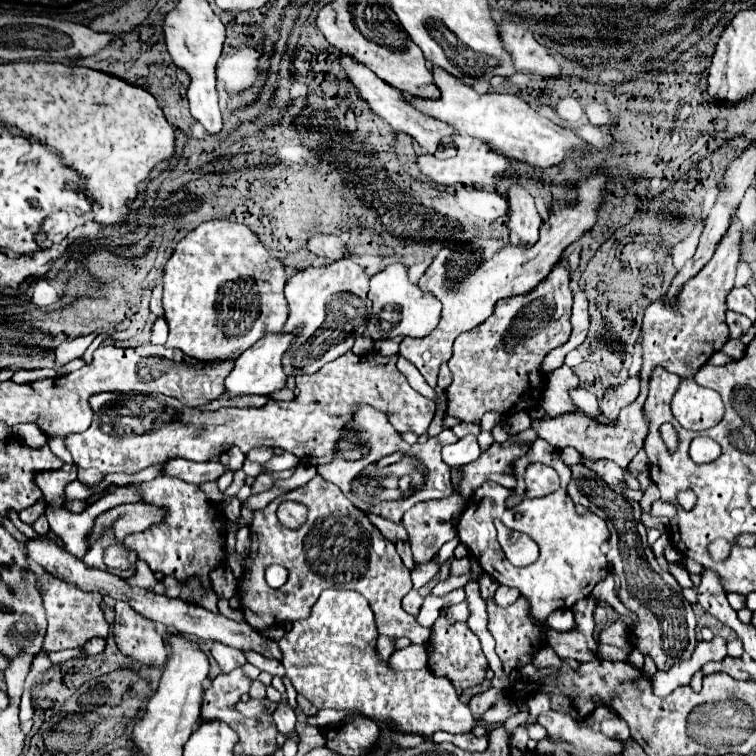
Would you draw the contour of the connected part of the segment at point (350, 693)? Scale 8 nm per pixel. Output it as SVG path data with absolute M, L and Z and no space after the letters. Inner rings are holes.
M324 590L316 604L312 606L312 612L308 618L298 620L292 624L292 630L286 632L286 636L278 642L284 658L282 664L286 668L286 676L292 680L298 694L306 696L316 708L336 708L336 710L358 710L378 722L396 722L400 730L414 732L414 734L434 734L436 730L446 730L452 734L462 734L466 730L472 730L474 724L490 726L496 722L506 722L510 716L516 714L516 704L508 698L498 700L490 710L486 710L484 720L476 722L468 710L468 704L464 704L454 686L448 678L436 678L430 674L430 670L408 670L408 672L396 672L388 664L382 664L376 652L376 624L374 614L370 610L370 604L366 598L354 590Z

